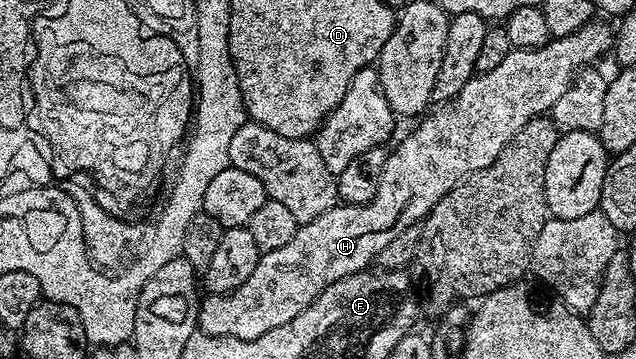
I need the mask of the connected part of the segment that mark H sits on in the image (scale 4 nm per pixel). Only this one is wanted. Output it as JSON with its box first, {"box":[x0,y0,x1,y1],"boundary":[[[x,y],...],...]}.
{"box":[198,19,616,341],"boundary":[[[595,19],[589,25],[582,27],[580,31],[576,31],[567,37],[555,37],[540,49],[511,48],[508,59],[504,59],[504,63],[500,63],[500,67],[492,67],[492,71],[488,71],[487,73],[478,73],[468,83],[464,83],[464,91],[460,91],[458,96],[453,97],[450,101],[441,102],[437,106],[438,110],[435,108],[429,115],[423,116],[417,122],[419,125],[395,149],[391,148],[389,150],[390,158],[388,159],[388,163],[384,163],[384,176],[380,178],[380,191],[376,191],[376,199],[372,199],[363,205],[339,203],[332,206],[328,211],[324,211],[324,215],[299,224],[294,237],[289,239],[288,243],[284,244],[284,247],[279,247],[276,250],[268,250],[259,256],[256,263],[256,271],[252,271],[252,275],[248,275],[248,279],[244,279],[244,283],[240,283],[238,289],[233,289],[230,293],[206,293],[201,298],[198,307],[198,329],[213,337],[235,337],[241,341],[260,339],[260,335],[264,335],[276,327],[284,327],[284,323],[296,319],[296,315],[300,315],[300,311],[304,311],[323,291],[328,287],[332,287],[332,283],[336,283],[345,277],[351,277],[354,273],[363,272],[369,266],[366,264],[369,261],[371,264],[377,258],[378,253],[384,251],[384,247],[388,247],[388,243],[392,243],[392,239],[396,239],[396,235],[400,235],[400,231],[404,231],[410,225],[419,224],[419,222],[425,219],[432,211],[432,207],[436,207],[436,203],[440,203],[440,199],[444,199],[444,195],[448,195],[448,191],[452,191],[452,187],[459,185],[468,174],[488,167],[488,163],[492,163],[496,159],[496,155],[500,155],[500,151],[504,151],[504,147],[512,139],[512,135],[516,135],[516,131],[520,131],[520,127],[524,127],[524,123],[528,123],[536,116],[549,114],[550,109],[556,103],[556,99],[560,99],[560,95],[564,95],[564,91],[568,91],[568,87],[574,82],[575,77],[583,69],[593,66],[595,64],[594,60],[597,57],[602,57],[605,53],[609,54],[611,52],[616,33],[613,28],[609,29],[605,25],[605,23],[607,24],[605,20],[602,20],[603,22],[601,20]]]}

